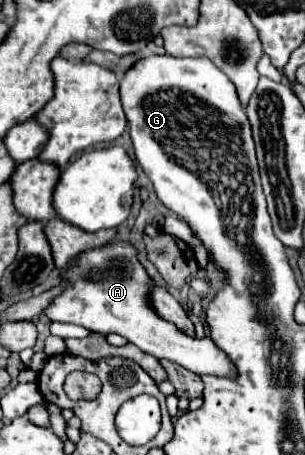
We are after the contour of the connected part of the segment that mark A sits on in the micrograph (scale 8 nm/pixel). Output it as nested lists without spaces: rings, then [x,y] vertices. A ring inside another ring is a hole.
[[[117,242],[111,246],[93,248],[81,254],[77,268],[65,274],[65,280],[71,284],[53,304],[45,310],[49,320],[67,322],[87,328],[89,332],[99,334],[121,334],[131,344],[139,346],[143,352],[153,354],[155,358],[167,358],[185,366],[195,374],[213,374],[225,378],[237,378],[237,368],[229,362],[227,354],[211,338],[191,338],[177,330],[171,322],[161,320],[149,306],[149,290],[153,286],[149,274],[139,264],[135,248],[129,242]],[[87,276],[93,276],[97,282],[91,282]]]

